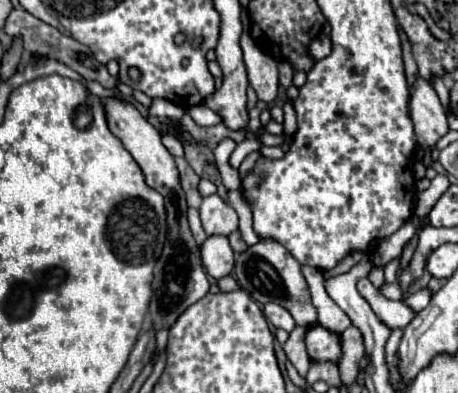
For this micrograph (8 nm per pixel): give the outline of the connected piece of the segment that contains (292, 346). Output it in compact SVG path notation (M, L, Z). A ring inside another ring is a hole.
M296 326L296 328L290 332L288 342L284 344L284 352L286 352L288 360L292 362L292 366L300 372L300 376L306 376L308 366L310 366L310 356L308 356L308 352L306 352L306 344L304 344L306 330L308 330L308 328L304 328L304 326Z

